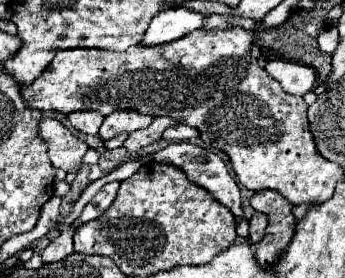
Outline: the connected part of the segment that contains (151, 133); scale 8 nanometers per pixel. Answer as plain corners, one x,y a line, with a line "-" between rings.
155,117
149,127
139,129
139,131
135,131
135,133
131,133
127,137
127,141
125,141
127,151
137,151
137,149
141,149
145,145
151,145
153,141
159,141
163,131
173,127
173,125
179,125
179,121
175,121
171,117

